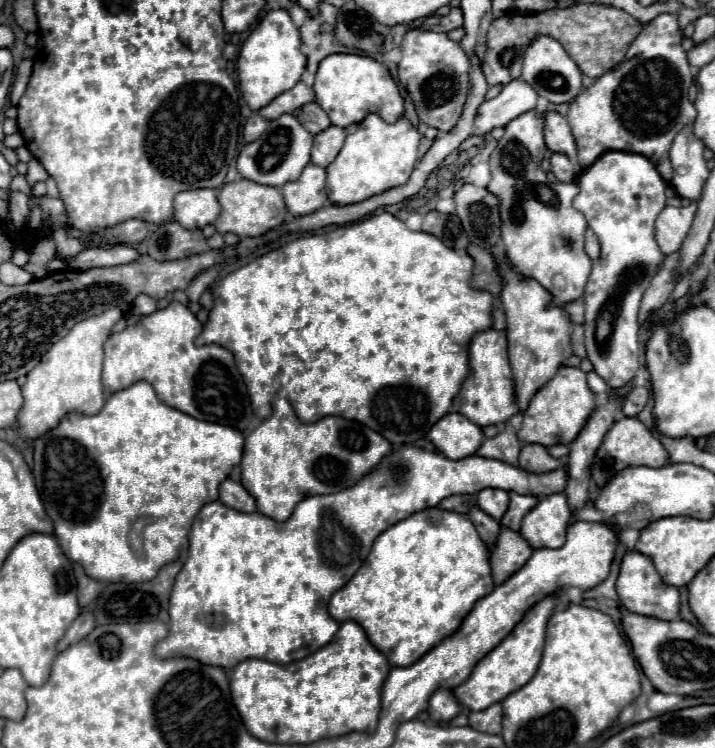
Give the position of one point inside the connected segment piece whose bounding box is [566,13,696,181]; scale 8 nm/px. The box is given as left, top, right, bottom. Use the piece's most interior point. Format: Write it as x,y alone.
639,106

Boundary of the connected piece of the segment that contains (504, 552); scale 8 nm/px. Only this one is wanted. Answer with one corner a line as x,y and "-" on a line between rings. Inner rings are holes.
502,527
498,543
490,551
492,579
496,585
504,583
512,573
516,573
528,561
528,557
532,557
532,551
534,549
520,533

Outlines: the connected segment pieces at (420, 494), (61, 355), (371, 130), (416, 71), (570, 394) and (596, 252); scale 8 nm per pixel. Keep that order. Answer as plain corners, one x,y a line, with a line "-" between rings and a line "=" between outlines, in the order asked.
400,445
356,485
330,495
310,495
302,499
286,521
274,521
258,511
240,513
236,509
228,509
228,505
220,501
206,503
196,515
188,535
188,557
176,575
170,595
170,633
156,645
156,655
190,657
224,669
232,669
250,657
272,663
300,661
324,647
336,635
340,623
330,617
326,609
328,599
334,591
350,581
350,577
368,557
374,539
388,527
416,511
436,507
444,497
450,495
478,493
486,487
492,487
540,497
562,493
566,481
566,469
554,469
552,473
524,473
520,467
504,465
504,461
480,455
452,461
438,451
=
116,305
116,309
108,309
96,317
88,317
76,323
66,337
56,341
44,353
44,357
40,357
38,365
26,375
26,383
22,387
24,405
18,413
18,423
24,439
32,441
44,435
48,429
54,429
60,417
64,417
68,411
92,415
102,409
106,399
102,385
102,345
126,311
128,305
=
368,113
364,121
348,129
338,157
326,167
328,199
336,205
350,205
404,185
418,161
418,143
422,137
424,133
420,133
406,117
400,117
396,123
386,123
376,113
=
410,29
402,39
402,59
398,63
398,79
408,89
420,121
438,129
450,131
462,115
468,93
470,57
460,45
448,39
446,33
=
560,367
552,381
548,381
530,401
524,411
524,421
518,431
522,443
540,443
550,445
570,445
580,429
586,425
590,413
596,409
596,395
586,385
586,373
578,367
=
586,229
584,251
586,251
586,255
588,255
590,259
600,257
600,243
598,243
598,239
596,239
596,235
594,235
594,231
592,231
592,229

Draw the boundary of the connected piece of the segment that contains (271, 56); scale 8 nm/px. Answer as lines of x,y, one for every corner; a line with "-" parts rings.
284,9
268,11
244,41
238,57
238,81
242,97
252,111
260,111
264,105
300,81
300,75
306,67
306,57
300,51
300,45
300,33

